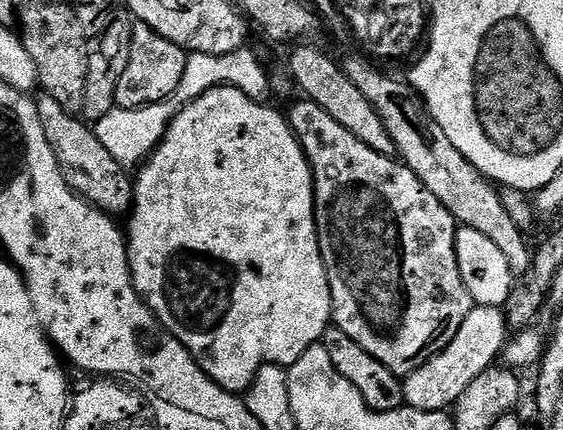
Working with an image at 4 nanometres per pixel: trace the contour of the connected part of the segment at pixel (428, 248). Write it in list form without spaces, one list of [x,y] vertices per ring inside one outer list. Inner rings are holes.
[[[307,99],[299,100],[286,109],[286,116],[288,125],[298,139],[308,160],[308,165],[312,168],[312,182],[316,196],[316,230],[320,240],[322,259],[328,272],[330,295],[332,296],[332,319],[335,328],[346,331],[346,335],[350,335],[350,339],[354,339],[354,343],[358,343],[358,347],[362,347],[362,351],[370,351],[370,355],[374,355],[374,359],[378,359],[378,363],[390,367],[390,371],[394,371],[397,377],[401,379],[409,377],[411,373],[418,371],[418,367],[422,367],[431,357],[441,353],[455,339],[458,335],[458,327],[462,327],[462,323],[466,323],[466,315],[470,315],[470,311],[474,308],[472,291],[466,287],[466,283],[462,279],[462,271],[458,271],[457,223],[450,215],[450,211],[446,211],[446,207],[442,207],[442,203],[438,203],[438,199],[434,199],[434,195],[430,195],[430,191],[420,182],[418,175],[414,175],[414,171],[410,171],[407,165],[401,163],[396,157],[387,157],[374,151],[374,147],[366,147],[366,143],[362,143],[362,139],[350,135],[350,131],[346,131],[346,127],[342,127],[342,123],[334,120],[327,111],[322,111],[322,107],[318,107],[318,103]]]

